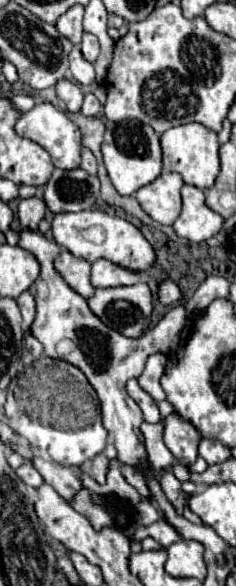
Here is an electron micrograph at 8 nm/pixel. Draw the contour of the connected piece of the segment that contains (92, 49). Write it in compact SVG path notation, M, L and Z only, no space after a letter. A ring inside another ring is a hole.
M84 34L84 40L82 40L80 48L82 48L82 54L88 62L94 62L98 58L100 48L98 48L98 38L94 34Z

